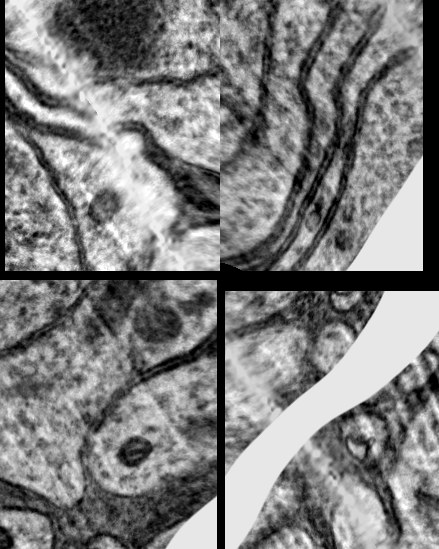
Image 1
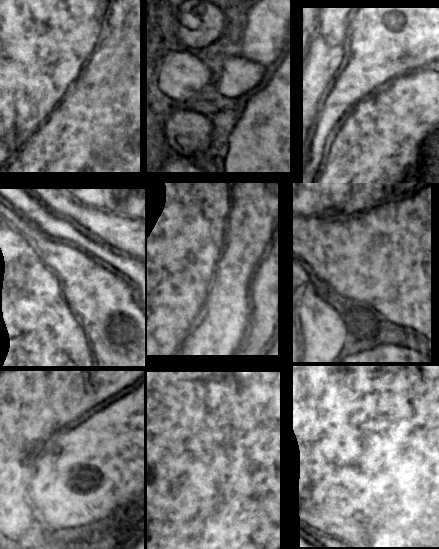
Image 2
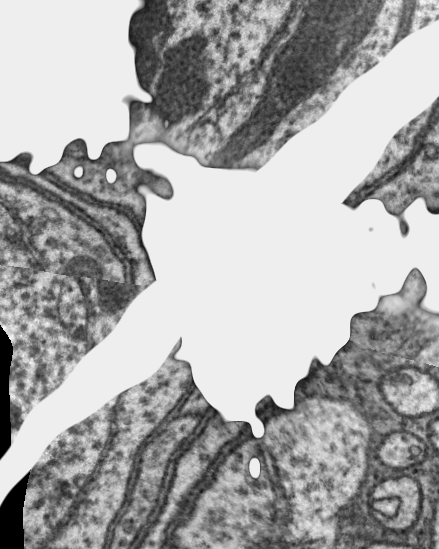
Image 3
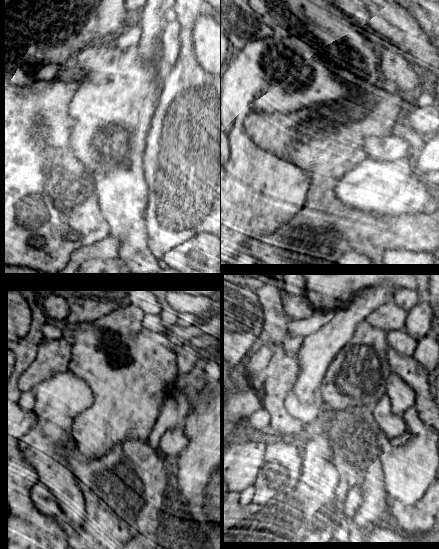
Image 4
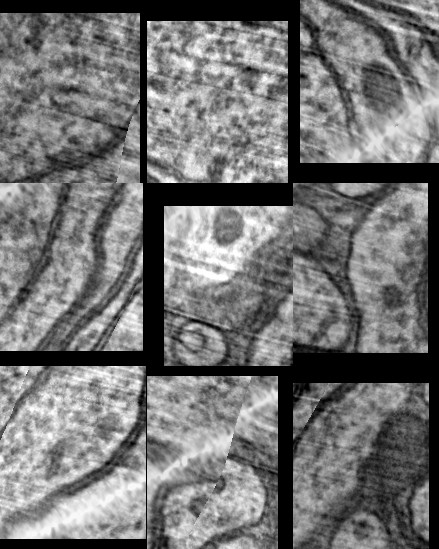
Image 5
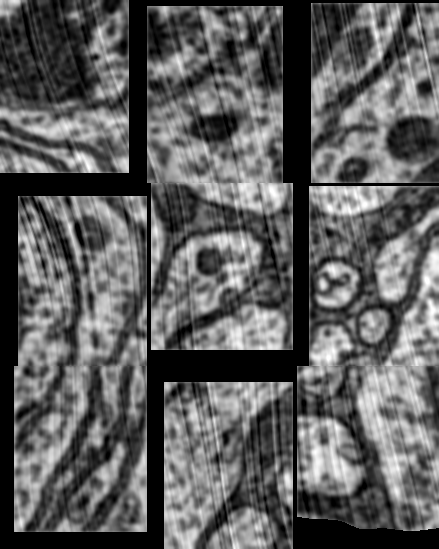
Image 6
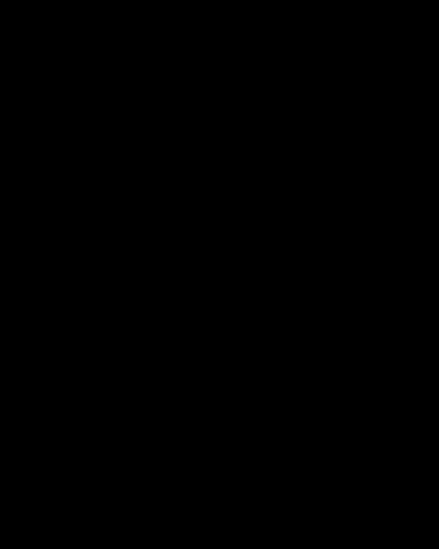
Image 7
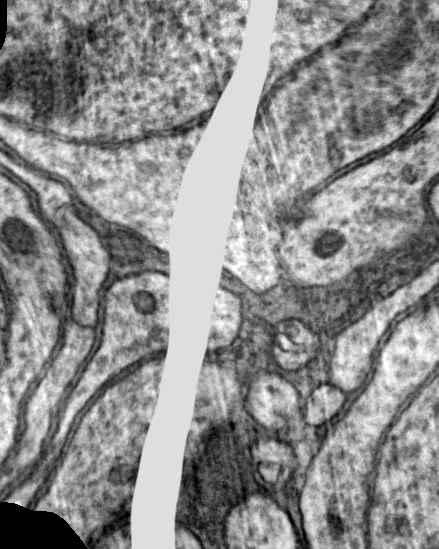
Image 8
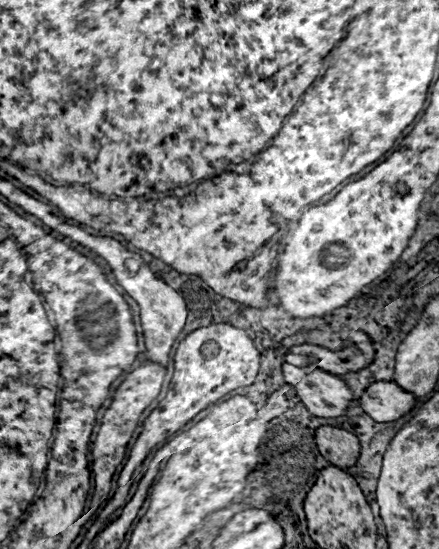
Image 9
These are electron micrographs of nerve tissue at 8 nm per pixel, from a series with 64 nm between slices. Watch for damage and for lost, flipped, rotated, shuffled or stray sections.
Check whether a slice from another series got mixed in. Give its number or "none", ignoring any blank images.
4

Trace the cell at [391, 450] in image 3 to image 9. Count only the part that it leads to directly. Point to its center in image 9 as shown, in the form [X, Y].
[324, 394]

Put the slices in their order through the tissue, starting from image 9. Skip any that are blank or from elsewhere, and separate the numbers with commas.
9, 5, 2, 8, 1, 6, 3

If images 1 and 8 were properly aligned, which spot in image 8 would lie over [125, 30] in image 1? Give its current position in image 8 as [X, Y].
[64, 91]

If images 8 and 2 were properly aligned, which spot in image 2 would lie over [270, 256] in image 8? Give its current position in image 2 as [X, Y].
[23, 496]

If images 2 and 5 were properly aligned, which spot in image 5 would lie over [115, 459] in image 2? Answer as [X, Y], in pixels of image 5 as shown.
[100, 532]

